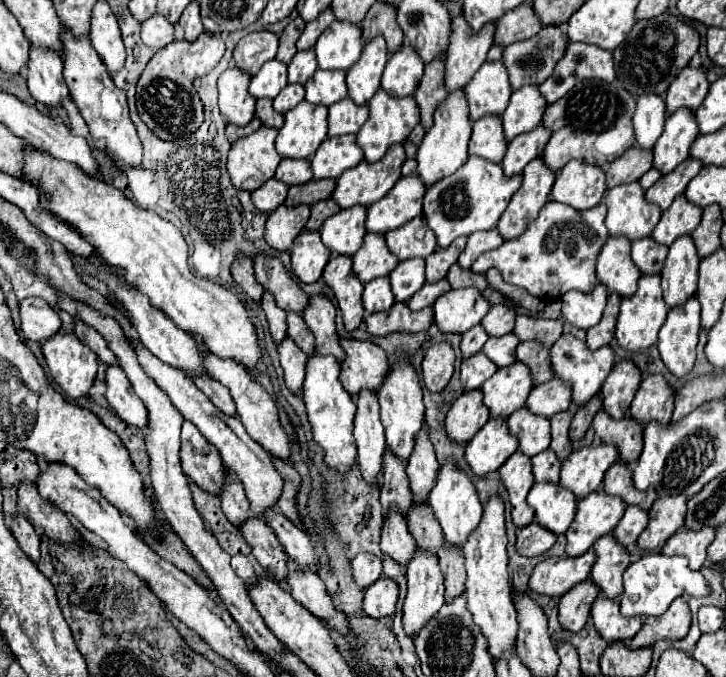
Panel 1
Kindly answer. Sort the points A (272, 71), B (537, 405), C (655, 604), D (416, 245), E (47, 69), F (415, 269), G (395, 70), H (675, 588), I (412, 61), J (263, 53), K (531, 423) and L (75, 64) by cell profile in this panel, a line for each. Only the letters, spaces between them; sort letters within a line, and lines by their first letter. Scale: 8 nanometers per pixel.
A
B
C H
D
E
F
G I
J
K
L

